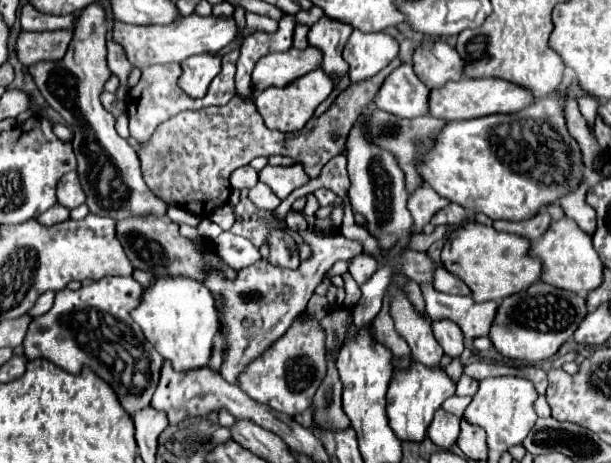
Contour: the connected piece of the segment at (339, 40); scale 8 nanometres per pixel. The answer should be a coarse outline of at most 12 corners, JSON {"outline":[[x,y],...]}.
{"outline":[[322,16],[308,30],[322,52],[322,70],[342,78],[348,66],[342,48],[352,28]]}

